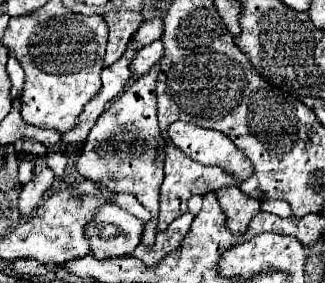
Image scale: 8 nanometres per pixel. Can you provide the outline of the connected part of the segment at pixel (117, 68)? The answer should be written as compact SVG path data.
M130 40L126 52L112 66L106 66L102 70L102 88L100 88L100 92L92 98L92 102L86 104L86 110L82 110L82 118L78 118L78 126L74 130L70 130L70 134L62 134L62 142L66 146L76 148L86 140L90 128L96 124L96 120L104 112L106 104L112 98L116 98L120 94L120 90L124 90L126 82L130 80L130 74L132 74L130 64L136 58L136 54L138 54L138 46L136 46L134 40Z

